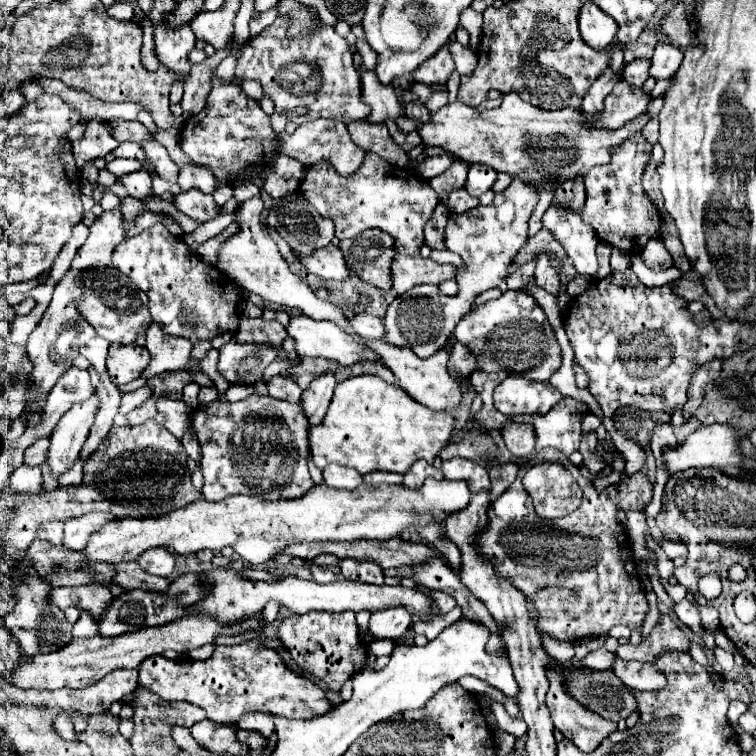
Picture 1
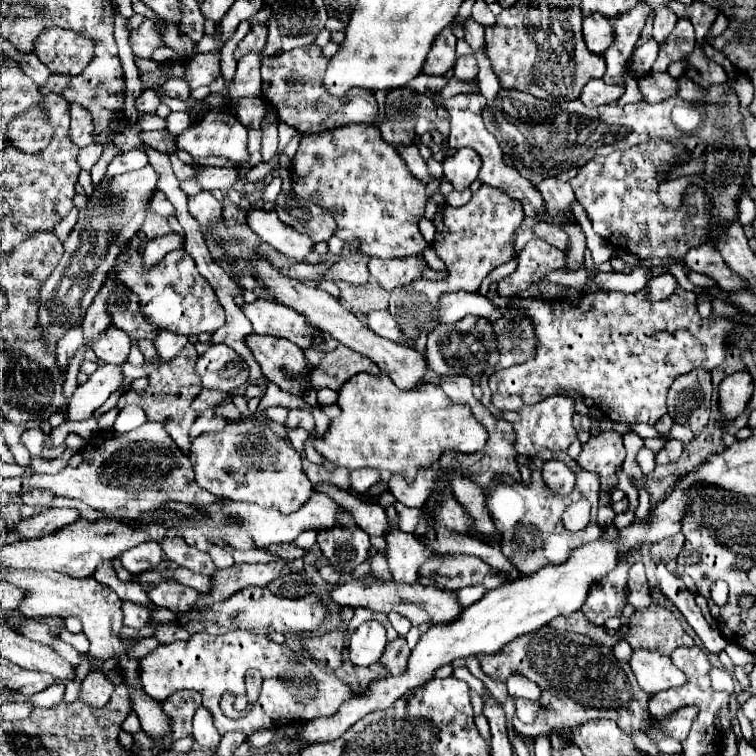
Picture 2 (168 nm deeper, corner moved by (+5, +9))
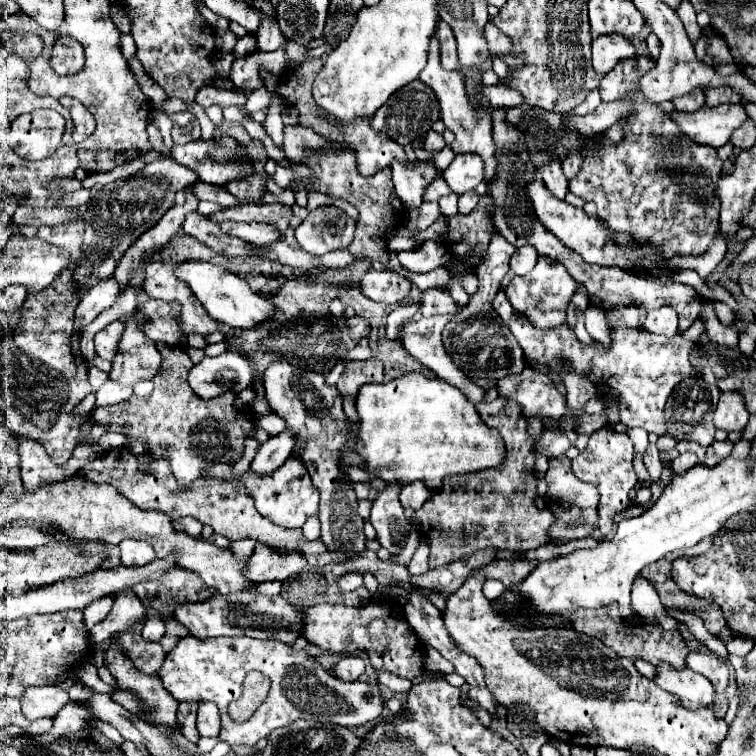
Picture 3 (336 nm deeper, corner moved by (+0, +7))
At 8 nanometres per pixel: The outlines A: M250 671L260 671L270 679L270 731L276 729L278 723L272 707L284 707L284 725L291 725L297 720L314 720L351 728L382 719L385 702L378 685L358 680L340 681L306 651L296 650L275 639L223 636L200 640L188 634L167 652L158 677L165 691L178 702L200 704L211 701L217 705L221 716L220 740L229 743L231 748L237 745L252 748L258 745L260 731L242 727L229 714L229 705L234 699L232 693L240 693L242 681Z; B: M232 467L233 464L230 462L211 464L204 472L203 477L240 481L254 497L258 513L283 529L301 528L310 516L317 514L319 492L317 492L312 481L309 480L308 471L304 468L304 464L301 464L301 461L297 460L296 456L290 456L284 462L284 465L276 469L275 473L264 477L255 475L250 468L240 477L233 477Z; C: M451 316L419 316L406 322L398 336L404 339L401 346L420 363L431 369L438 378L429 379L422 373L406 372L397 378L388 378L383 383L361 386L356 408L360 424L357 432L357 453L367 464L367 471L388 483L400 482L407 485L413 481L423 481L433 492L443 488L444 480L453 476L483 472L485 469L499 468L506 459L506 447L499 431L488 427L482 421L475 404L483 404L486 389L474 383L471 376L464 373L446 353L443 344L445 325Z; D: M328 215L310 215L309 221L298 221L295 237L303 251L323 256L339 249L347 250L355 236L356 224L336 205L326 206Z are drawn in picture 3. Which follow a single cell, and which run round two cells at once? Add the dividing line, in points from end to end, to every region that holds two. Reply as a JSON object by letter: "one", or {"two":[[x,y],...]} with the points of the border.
{"A":"one","B":"one","C":{"two":[[438,378],[446,380],[455,386],[474,404]]},"D":"one"}

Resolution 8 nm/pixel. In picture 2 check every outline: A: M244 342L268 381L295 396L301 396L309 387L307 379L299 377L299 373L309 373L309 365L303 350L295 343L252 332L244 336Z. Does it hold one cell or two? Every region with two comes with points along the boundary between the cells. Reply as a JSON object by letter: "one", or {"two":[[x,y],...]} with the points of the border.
{"A":"one"}

